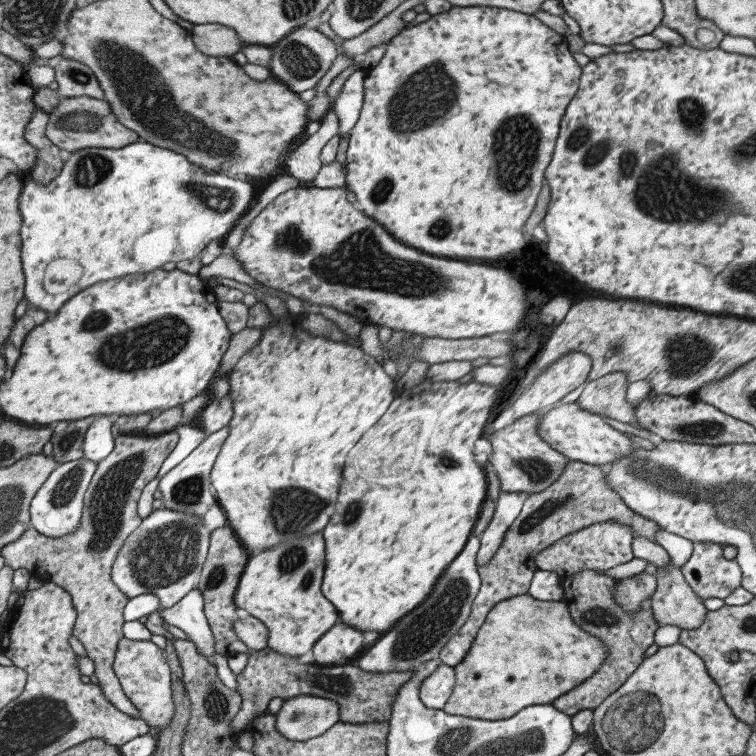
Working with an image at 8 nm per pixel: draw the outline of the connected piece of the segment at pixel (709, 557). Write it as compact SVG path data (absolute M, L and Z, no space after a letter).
M693 542L692 554L680 568L692 590L703 600L725 599L741 586L738 559L724 558L723 547L715 542Z

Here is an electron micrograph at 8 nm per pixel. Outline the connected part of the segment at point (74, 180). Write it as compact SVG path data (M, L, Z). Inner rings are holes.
M138 140L122 148L81 148L79 151L74 151L70 159L63 164L57 178L48 184L41 184L41 181L33 180L30 176L24 178L23 189L19 196L19 209L23 218L22 229L20 229L22 240L20 263L25 274L24 299L28 307L36 307L52 315L72 296L98 282L128 274L146 274L162 269L169 262L178 263L196 258L204 251L208 243L226 238L232 227L247 213L257 197L256 188L250 180L243 177L230 177L228 174L210 173L196 164L190 164L184 156L170 152L166 148L156 148L144 140Z

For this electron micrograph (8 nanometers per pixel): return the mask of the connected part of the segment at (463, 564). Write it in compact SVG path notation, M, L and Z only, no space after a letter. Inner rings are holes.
M470 536L458 558L446 568L434 592L424 604L406 614L398 624L384 633L384 636L370 646L369 650L356 662L358 667L368 672L406 672L416 669L422 662L438 657L442 647L462 628L469 619L474 597L481 587L481 576L477 569L477 552L481 539Z

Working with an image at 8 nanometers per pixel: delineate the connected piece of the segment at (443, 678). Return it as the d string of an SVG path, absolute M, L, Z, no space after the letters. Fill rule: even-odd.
M442 663L421 682L419 697L426 708L444 709L455 684L455 670Z

